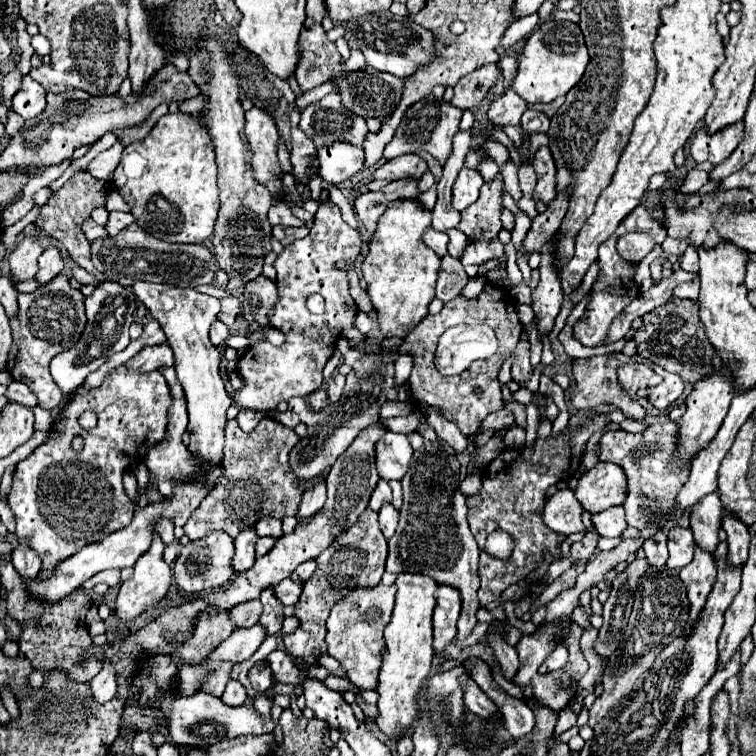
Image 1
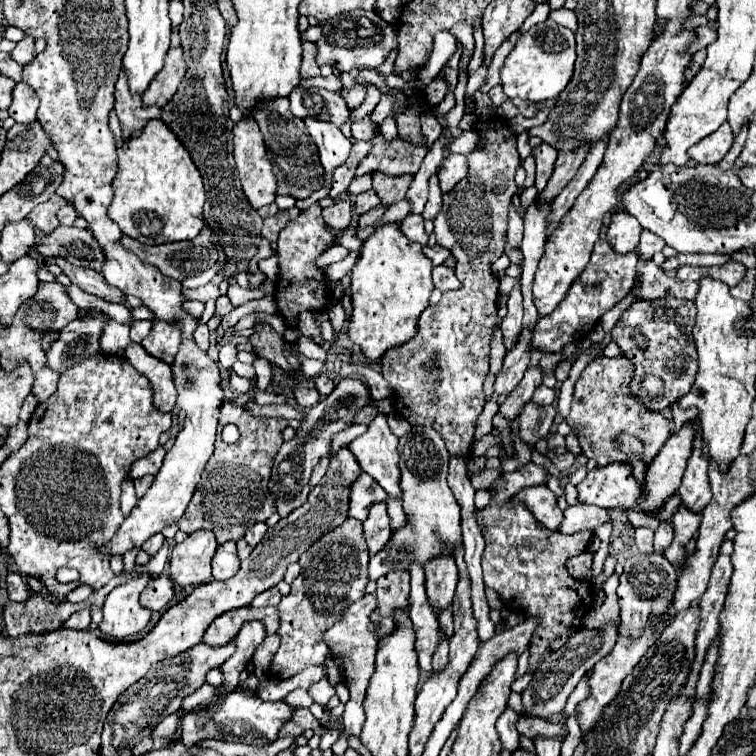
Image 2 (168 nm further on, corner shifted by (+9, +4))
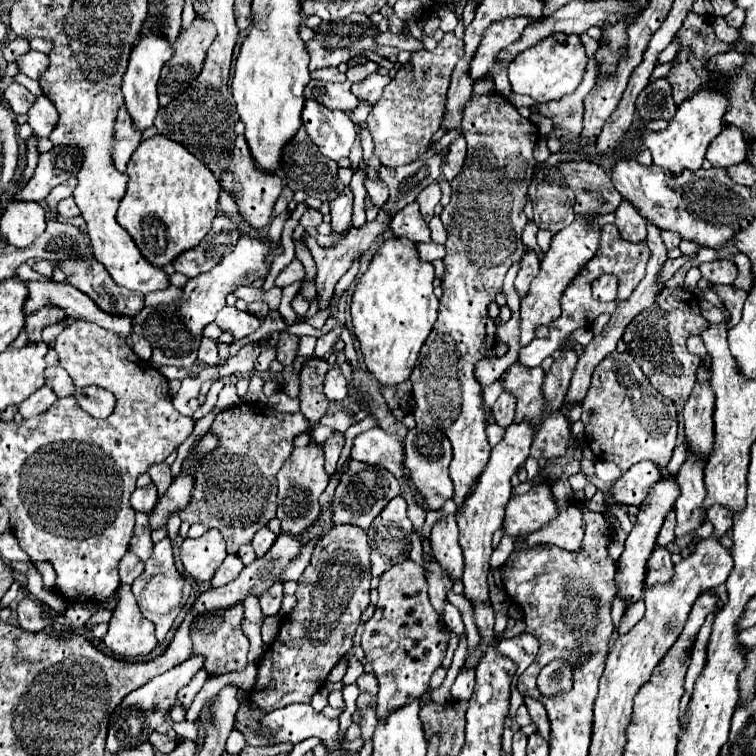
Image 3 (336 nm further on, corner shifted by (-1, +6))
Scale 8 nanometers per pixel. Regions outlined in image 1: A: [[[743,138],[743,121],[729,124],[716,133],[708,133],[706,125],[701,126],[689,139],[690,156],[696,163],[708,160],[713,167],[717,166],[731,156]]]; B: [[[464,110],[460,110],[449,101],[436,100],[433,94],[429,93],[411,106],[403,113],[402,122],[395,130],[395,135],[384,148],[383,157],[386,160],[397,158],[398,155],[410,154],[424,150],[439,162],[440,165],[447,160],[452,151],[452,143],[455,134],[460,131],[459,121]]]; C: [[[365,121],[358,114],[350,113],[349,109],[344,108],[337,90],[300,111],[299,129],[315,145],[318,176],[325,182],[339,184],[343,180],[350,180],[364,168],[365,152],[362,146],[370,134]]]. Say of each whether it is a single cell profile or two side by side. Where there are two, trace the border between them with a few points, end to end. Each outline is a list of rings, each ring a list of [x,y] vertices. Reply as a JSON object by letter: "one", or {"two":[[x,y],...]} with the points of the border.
{"A":"one","B":"one","C":{"two":[[361,147],[346,141],[335,141],[316,151]]}}

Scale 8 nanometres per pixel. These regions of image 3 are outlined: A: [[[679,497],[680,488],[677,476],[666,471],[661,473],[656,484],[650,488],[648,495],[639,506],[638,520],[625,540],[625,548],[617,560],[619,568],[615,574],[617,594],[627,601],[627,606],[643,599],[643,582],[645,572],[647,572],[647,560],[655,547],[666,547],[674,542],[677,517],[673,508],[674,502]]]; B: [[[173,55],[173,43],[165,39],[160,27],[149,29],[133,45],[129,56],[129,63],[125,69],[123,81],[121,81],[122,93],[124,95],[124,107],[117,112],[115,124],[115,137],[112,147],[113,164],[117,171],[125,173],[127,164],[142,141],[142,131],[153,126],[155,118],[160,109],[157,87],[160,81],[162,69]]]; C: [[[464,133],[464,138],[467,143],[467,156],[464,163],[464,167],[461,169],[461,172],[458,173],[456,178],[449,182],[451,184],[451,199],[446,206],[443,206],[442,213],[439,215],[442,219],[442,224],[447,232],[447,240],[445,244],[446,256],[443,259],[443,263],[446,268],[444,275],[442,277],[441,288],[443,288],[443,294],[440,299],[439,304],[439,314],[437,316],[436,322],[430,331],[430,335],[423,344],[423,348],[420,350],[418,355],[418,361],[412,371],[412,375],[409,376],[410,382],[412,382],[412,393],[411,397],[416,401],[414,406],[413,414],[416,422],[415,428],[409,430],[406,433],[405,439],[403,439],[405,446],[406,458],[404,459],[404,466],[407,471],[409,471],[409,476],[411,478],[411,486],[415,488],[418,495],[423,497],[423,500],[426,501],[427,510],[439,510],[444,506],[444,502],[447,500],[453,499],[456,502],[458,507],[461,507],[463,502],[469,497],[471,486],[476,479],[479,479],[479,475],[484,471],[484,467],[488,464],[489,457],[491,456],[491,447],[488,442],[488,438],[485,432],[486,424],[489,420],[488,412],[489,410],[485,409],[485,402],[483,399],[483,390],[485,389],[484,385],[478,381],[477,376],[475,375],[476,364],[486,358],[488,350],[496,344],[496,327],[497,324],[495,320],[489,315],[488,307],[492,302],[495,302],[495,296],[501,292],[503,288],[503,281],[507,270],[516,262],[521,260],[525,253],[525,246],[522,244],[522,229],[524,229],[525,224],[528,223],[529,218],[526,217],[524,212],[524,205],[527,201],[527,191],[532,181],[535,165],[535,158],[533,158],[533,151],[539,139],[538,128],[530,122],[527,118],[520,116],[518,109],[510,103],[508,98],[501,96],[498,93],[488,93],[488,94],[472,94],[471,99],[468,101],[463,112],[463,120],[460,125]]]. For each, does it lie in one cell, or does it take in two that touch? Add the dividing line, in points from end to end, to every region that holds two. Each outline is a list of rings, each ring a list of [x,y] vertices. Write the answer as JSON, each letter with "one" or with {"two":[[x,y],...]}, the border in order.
{"A":{"two":[[672,511],[663,519],[655,539],[657,546]]},"B":{"two":[[124,107],[127,109],[132,124],[141,131]]},"C":{"two":[[416,425],[434,425],[449,440],[452,457],[448,471],[453,483],[453,498]]}}

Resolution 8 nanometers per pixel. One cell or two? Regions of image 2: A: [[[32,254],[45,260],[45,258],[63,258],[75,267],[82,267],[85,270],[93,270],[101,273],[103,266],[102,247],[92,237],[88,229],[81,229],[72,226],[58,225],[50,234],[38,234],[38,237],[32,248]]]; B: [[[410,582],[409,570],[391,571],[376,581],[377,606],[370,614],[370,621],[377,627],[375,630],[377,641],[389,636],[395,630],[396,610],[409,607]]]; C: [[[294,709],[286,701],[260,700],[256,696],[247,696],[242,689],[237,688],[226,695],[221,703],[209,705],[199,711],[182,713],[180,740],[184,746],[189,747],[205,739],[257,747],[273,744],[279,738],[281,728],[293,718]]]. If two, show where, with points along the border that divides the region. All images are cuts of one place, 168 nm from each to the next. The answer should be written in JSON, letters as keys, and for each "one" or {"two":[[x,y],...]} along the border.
{"A":"one","B":"one","C":"one"}

